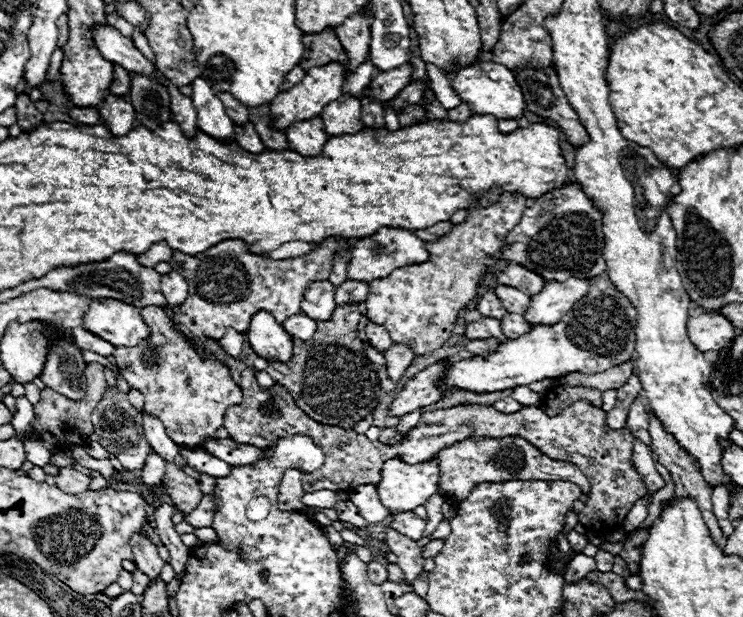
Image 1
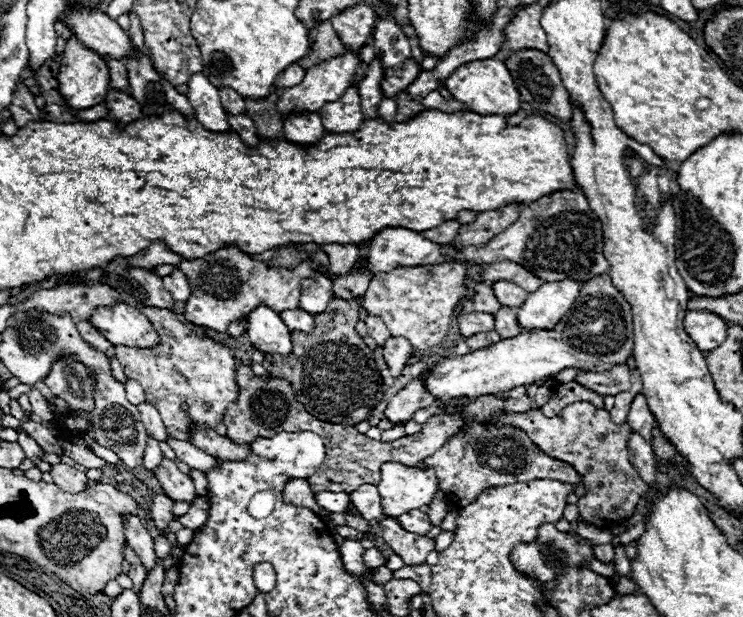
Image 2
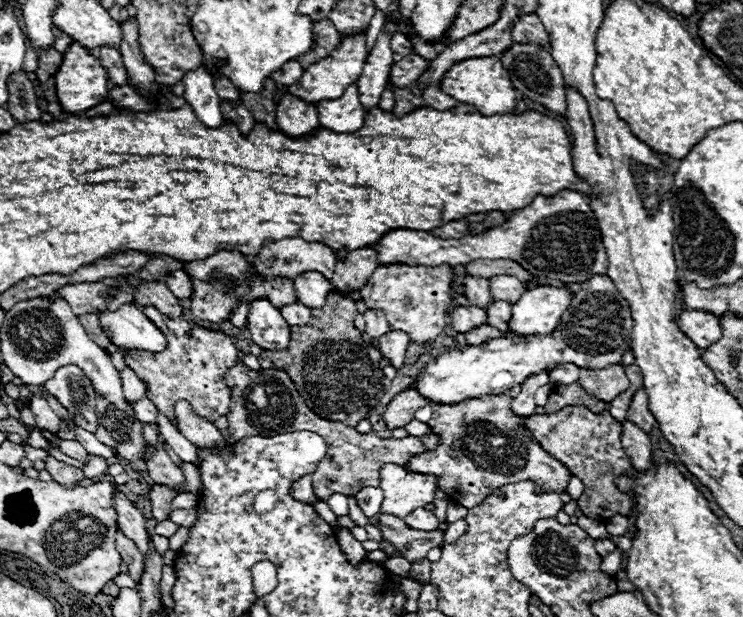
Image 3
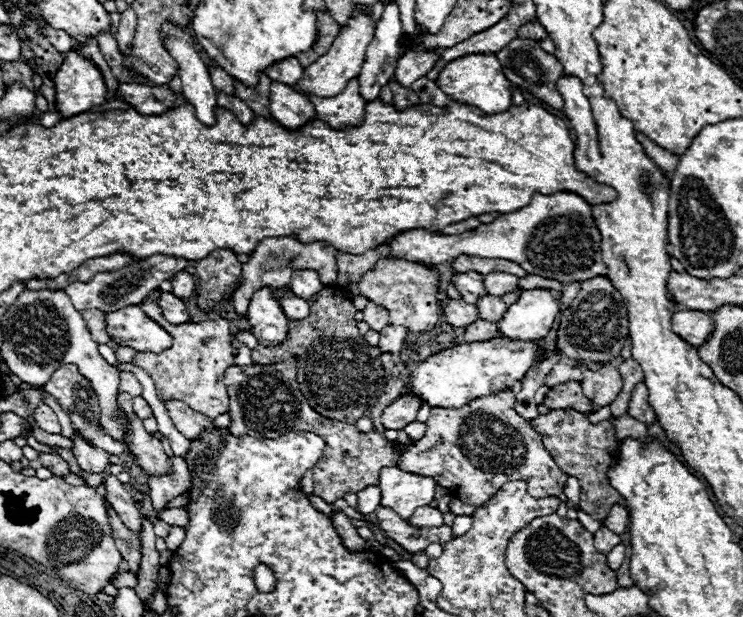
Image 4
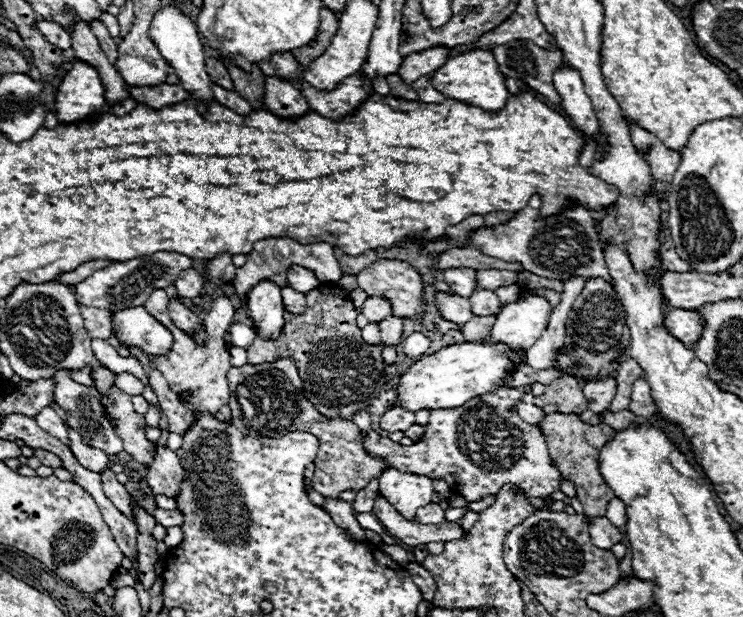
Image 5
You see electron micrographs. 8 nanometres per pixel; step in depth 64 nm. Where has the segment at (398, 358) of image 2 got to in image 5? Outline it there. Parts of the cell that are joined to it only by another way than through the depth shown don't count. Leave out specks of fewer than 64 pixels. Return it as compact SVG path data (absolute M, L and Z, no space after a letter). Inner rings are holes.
M388 314L380 322L380 338L384 344L400 344L402 338L402 318L396 318L394 314Z

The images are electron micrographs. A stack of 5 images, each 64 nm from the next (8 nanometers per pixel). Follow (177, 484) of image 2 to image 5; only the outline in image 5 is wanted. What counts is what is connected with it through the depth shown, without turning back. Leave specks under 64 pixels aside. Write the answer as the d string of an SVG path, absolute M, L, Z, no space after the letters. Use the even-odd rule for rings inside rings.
M112 386L108 394L104 394L100 398L100 402L104 404L104 410L112 416L112 424L116 434L120 436L124 450L140 464L148 466L154 458L154 444L146 438L144 428L144 416L140 416L132 402L130 396L126 392L122 392L120 388Z

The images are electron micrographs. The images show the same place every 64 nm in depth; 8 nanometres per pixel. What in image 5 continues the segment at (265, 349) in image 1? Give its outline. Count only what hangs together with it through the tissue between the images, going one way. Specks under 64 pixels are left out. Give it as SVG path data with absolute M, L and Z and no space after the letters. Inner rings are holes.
M260 280L248 292L246 304L260 338L278 338L284 324L284 304L280 288L272 280Z

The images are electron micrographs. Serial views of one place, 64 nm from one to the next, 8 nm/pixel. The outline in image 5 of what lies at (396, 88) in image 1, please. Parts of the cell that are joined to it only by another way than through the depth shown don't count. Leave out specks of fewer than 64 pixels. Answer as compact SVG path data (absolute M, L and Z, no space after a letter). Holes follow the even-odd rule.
M434 46L434 48L428 48L428 50L414 52L412 56L402 58L398 74L402 76L402 80L406 84L412 84L420 76L428 76L434 70L438 70L448 60L448 56L450 56L448 52L450 52L450 48L446 48L446 46Z

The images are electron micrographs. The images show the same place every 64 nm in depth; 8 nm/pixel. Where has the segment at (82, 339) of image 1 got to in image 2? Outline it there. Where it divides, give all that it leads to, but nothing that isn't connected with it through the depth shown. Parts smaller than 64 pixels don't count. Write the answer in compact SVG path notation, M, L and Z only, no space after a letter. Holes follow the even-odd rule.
M82 320L82 322L78 322L78 330L80 330L80 336L90 344L90 346L94 346L96 350L100 350L100 352L108 352L108 348L112 348L112 344L92 326L92 322L90 320Z

